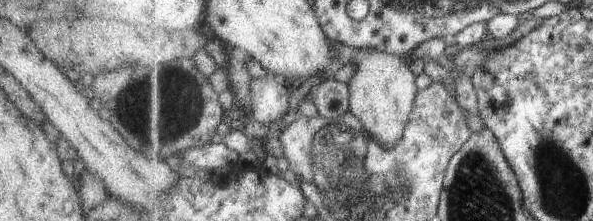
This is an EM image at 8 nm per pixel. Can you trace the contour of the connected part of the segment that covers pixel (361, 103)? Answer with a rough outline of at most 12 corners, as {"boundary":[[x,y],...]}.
{"boundary":[[357,49],[351,113],[396,149],[420,89],[400,55]]}

